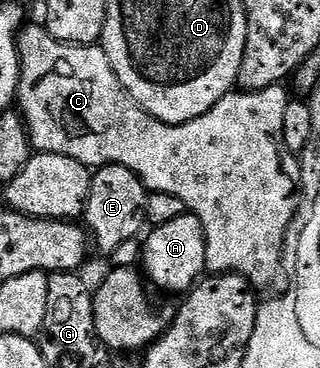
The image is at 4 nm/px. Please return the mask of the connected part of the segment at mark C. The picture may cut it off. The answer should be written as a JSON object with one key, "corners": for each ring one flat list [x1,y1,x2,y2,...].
{"corners":[[27,25,19,33,19,60,21,61,21,81,19,82,17,107,27,123,31,145,36,152,45,155,68,155,73,157,73,161,85,164,88,169,98,169,107,167,110,163,120,163,122,167,129,169,146,185,148,192,160,191,161,193,173,193,173,197,181,197,181,201,185,201,188,212,199,218,205,229,208,272,244,275,252,285,259,289,269,286,275,278,280,277,286,233,294,215,298,212,302,189,300,160,291,154,289,145,285,145,285,109,289,102,286,86,270,87,264,91,235,89,221,101,217,101,217,105,213,109,209,109,209,113,205,113,193,121,163,123,160,119,154,119,148,111,141,110,131,100,131,94,121,85,117,73,113,73,113,65,109,65,109,57,103,52,102,46,77,47,74,43,62,43,49,34,46,26,31,27,31,25]]}

